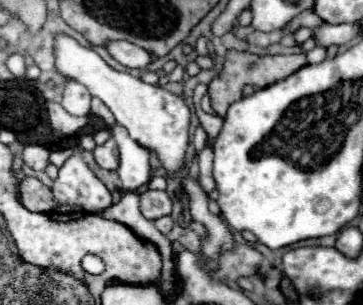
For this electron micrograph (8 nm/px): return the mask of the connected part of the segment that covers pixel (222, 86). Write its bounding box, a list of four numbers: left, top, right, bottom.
[208,49,308,117]

